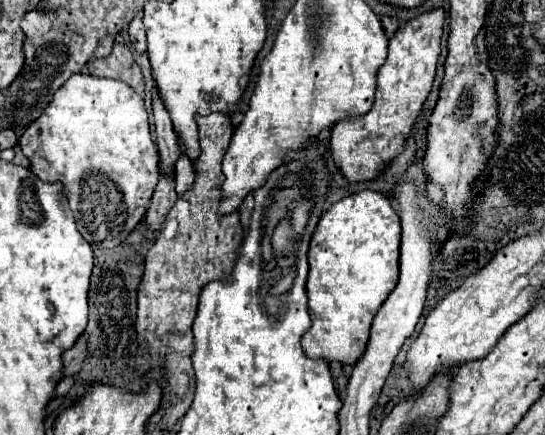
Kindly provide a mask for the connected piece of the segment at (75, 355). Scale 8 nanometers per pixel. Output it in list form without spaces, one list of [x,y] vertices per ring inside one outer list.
[[[80,338],[74,348],[70,348],[66,354],[62,355],[62,362],[64,364],[64,375],[76,375],[82,368],[82,362],[86,358],[86,340]]]

